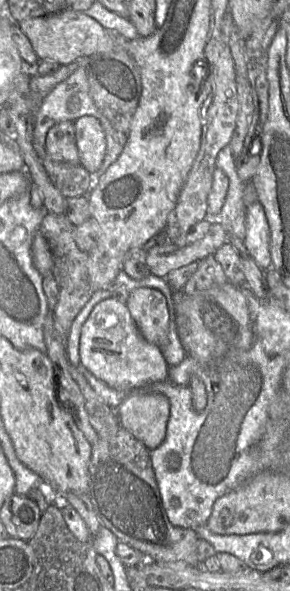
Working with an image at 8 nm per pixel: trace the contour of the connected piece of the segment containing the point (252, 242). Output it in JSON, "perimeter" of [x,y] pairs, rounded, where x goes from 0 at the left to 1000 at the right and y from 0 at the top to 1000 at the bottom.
{"perimeter":[[[883,340],[848,352],[848,396],[838,406],[862,435],[903,457],[938,453],[931,391],[910,352]]]}

